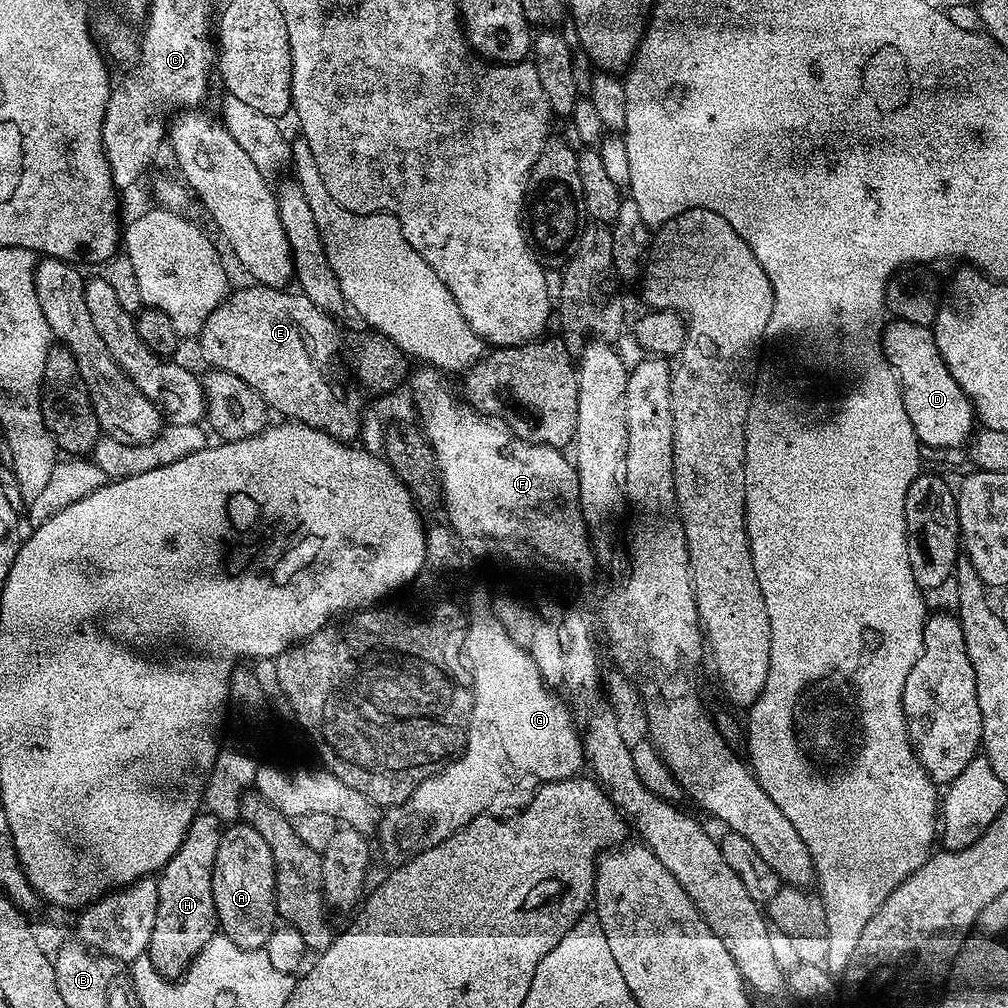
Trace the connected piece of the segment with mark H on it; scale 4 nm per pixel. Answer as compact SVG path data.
M201 811L194 822L190 822L190 830L186 830L186 838L182 838L178 854L174 854L174 858L170 858L168 865L158 873L158 910L146 954L166 978L183 976L184 969L195 960L195 952L188 954L182 952L182 948L195 948L201 952L210 938L217 935L212 875L221 831L222 821L213 812Z

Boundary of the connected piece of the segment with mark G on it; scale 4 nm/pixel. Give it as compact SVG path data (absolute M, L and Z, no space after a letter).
M476 600L476 620L466 620L464 654L472 677L472 720L468 723L468 745L463 756L418 785L405 804L383 813L378 839L396 852L419 854L438 846L438 842L446 842L446 838L462 830L471 820L485 815L492 802L503 794L504 782L508 780L514 784L528 779L535 782L566 780L575 777L580 767L585 767L582 732L572 721L573 709L544 683L534 658L518 646L514 638L504 640L507 630L500 632L502 622L496 624L498 618L492 620L493 617L484 612L484 600Z

